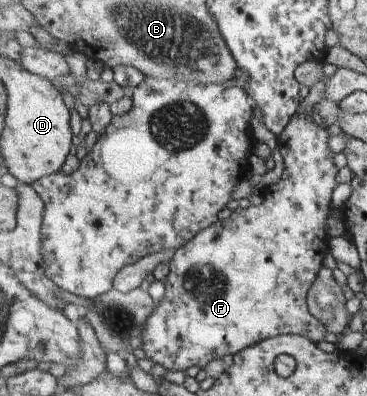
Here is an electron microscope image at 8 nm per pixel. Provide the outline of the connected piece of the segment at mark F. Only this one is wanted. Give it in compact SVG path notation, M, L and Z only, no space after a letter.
M295 114L283 130L283 133L277 137L277 148L284 164L281 179L266 189L260 189L263 194L263 201L258 206L249 206L248 208L237 207L229 218L216 221L213 225L203 229L189 243L186 243L174 252L173 257L169 261L170 272L164 280L164 296L160 299L155 311L153 311L153 315L149 317L149 321L145 325L145 331L143 331L142 350L144 350L146 358L151 359L155 364L163 365L169 371L185 372L189 367L205 369L213 359L221 359L225 355L234 356L249 346L257 345L267 338L277 337L278 335L297 334L308 337L315 343L325 341L328 329L311 313L308 307L308 293L323 267L323 261L325 261L327 253L330 252L327 219L332 207L331 197L333 197L333 191L339 185L337 183L337 172L339 169L333 163L335 153L329 147L329 137L327 128L323 127L323 125L317 125L310 115Z

